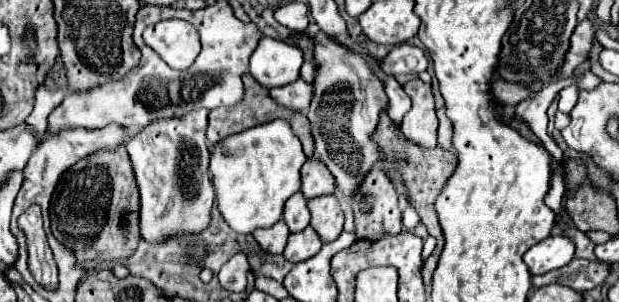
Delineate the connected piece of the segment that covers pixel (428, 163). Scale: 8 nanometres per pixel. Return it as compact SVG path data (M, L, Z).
M383 110L381 116L379 116L379 122L377 122L377 128L373 132L375 136L373 142L383 150L385 158L381 160L381 166L385 170L385 174L395 182L401 182L401 186L405 188L405 200L411 208L417 210L421 222L425 224L427 232L437 240L437 246L433 250L433 254L425 260L423 264L423 282L425 286L431 286L431 276L433 276L433 270L437 266L437 260L439 260L439 254L443 250L443 244L445 244L445 238L443 238L443 230L441 230L441 224L437 220L437 212L435 212L435 200L441 192L441 188L447 184L447 180L451 178L451 174L455 172L457 168L457 154L451 152L451 150L445 150L441 146L435 146L435 148L421 148L419 144L415 144L413 140L407 140L401 132L401 126L395 124L389 114Z

